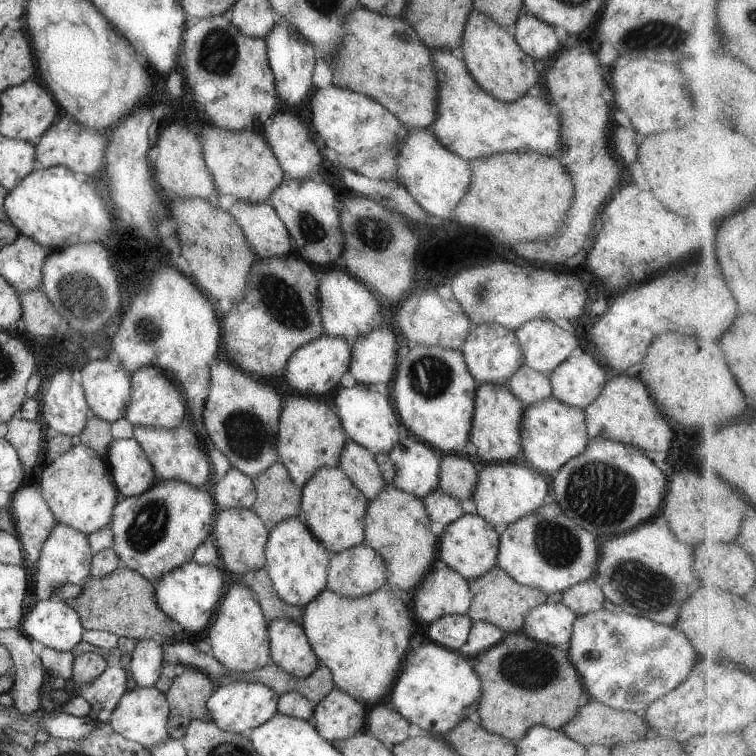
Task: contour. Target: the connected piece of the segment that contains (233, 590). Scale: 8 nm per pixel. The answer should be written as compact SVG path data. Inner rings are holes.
M232 584L226 588L223 598L218 602L218 616L208 628L208 643L212 657L230 672L255 672L271 662L269 650L269 622L264 617L255 595L246 584Z

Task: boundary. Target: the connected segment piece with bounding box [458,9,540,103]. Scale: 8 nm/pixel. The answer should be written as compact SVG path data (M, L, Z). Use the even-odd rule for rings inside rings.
M475 9L466 22L458 53L477 86L498 101L517 102L527 96L528 90L540 82L535 61L520 49L512 36L512 31L502 29L492 18Z

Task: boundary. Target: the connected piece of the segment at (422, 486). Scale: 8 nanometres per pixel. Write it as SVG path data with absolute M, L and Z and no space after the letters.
M409 435L388 456L394 464L397 490L424 499L439 488L441 455L430 446Z

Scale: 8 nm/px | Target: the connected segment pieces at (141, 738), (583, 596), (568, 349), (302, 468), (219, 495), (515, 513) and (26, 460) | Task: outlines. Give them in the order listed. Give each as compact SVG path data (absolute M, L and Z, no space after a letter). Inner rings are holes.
M136 687L132 692L126 692L122 696L121 702L118 702L118 707L108 722L123 738L150 749L171 738L167 728L168 718L169 705L164 693L159 692L155 687Z
M596 579L576 584L562 594L561 604L578 617L601 610L606 600Z
M548 320L526 322L515 331L515 336L524 354L523 365L547 375L568 361L572 351L578 347L574 333Z
M294 394L284 402L278 422L276 451L278 461L288 470L296 487L302 489L318 470L339 467L346 442L347 435L338 416L324 399Z
M233 467L212 487L211 494L219 510L251 509L257 498L252 478Z
M521 460L482 465L478 469L479 480L472 500L480 516L492 527L502 530L522 518L535 514L543 505L550 490L550 477L532 469Z
M13 417L8 423L8 434L4 436L7 442L16 450L25 472L32 472L35 466L38 454L44 451L44 442L42 442L42 433L45 428L41 422L31 422Z

